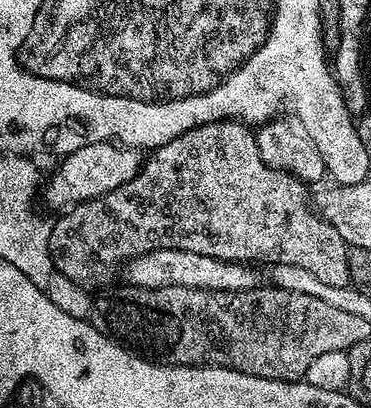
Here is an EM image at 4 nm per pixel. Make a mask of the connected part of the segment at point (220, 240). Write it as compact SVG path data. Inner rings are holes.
M241 120L208 122L172 138L172 142L153 149L145 157L143 166L136 174L136 178L124 182L124 186L120 186L100 198L83 200L81 204L63 211L59 216L62 217L58 221L55 219L50 229L50 253L52 254L54 271L64 274L64 278L72 278L72 282L76 282L87 290L98 290L109 285L113 281L110 279L113 278L114 271L117 268L119 271L126 261L136 258L140 254L148 254L152 250L192 250L192 254L208 254L208 258L253 262L255 265L288 264L290 266L301 266L303 270L316 274L316 278L323 280L327 286L351 286L350 271L348 270L348 246L344 242L344 238L340 238L338 231L323 216L318 215L312 207L307 185L297 180L292 174L270 168L262 161L258 149L257 135Z

